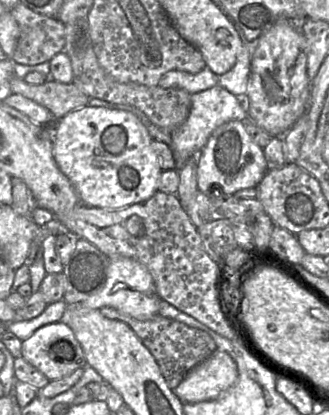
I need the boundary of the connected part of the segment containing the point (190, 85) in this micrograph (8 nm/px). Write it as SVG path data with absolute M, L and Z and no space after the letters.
M206 66L197 74L178 70L169 71L161 77L158 85L164 89L182 89L193 95L208 90L218 85L218 83L219 76Z

